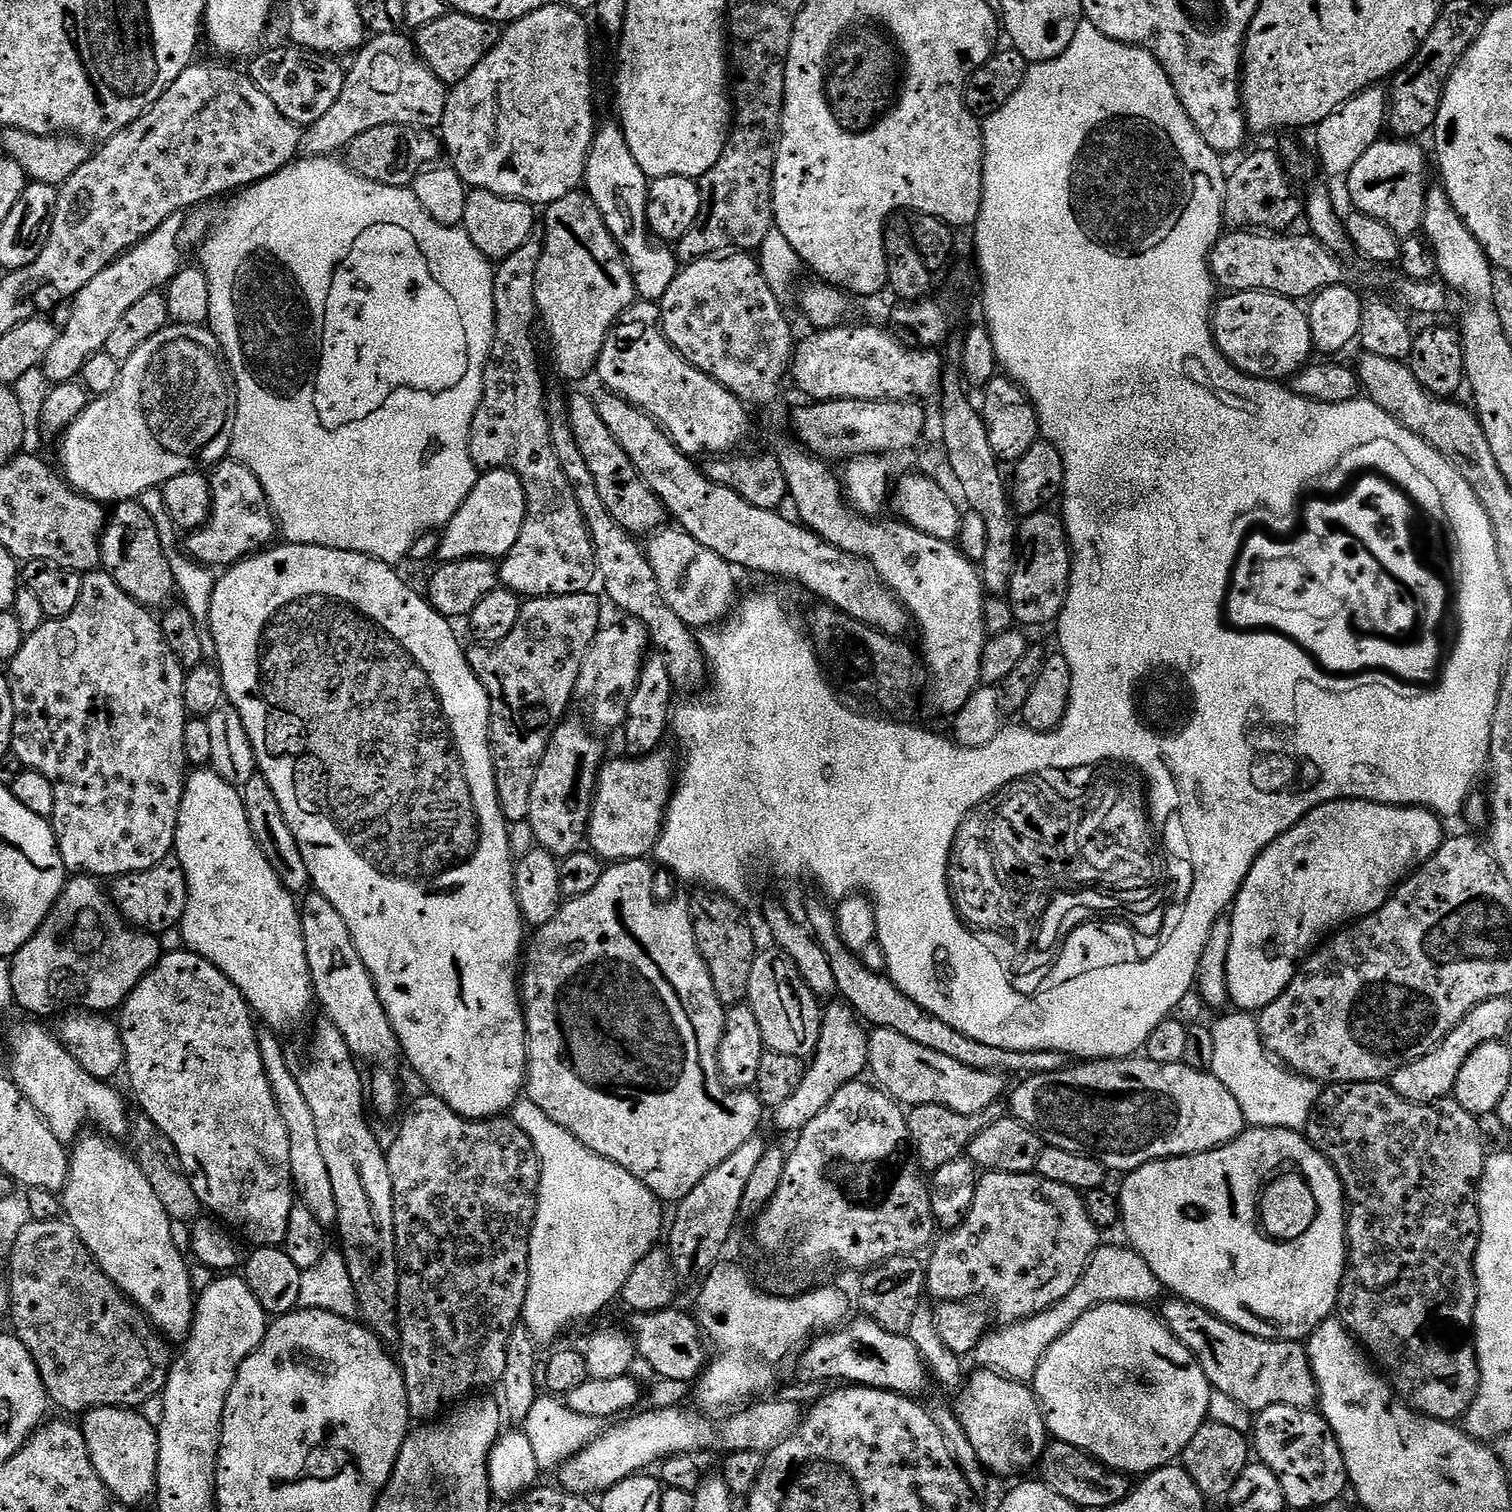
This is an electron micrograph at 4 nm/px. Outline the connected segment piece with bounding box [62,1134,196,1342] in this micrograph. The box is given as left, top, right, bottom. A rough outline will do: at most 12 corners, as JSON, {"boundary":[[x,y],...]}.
{"boundary":[[103,1134],[77,1139],[64,1212],[160,1335],[196,1300],[172,1218]]}

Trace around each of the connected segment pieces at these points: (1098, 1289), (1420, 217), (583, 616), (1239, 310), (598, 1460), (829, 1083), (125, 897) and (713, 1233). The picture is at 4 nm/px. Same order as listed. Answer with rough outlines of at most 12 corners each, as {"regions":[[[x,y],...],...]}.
{"regions":[[[1131,1247],[1097,1248],[1058,1302],[977,1342],[975,1367],[1031,1381],[1100,1304],[1151,1305],[1162,1285]],[[1381,138],[1346,175],[1351,207],[1401,238],[1424,227],[1419,143]],[[589,590],[537,596],[496,656],[467,649],[492,703],[509,825],[602,627]],[[1225,295],[1212,337],[1238,371],[1287,381],[1314,356],[1307,311]],[[656,1408],[560,1465],[588,1498],[716,1440],[704,1414]],[[847,1004],[823,1009],[804,1080],[774,1110],[800,1133],[842,1086],[865,1075],[865,1025]],[[180,860],[117,876],[112,903],[149,934],[179,929],[188,905]],[[746,1141],[675,1205],[666,1251],[703,1277],[741,1219],[765,1149]]]}

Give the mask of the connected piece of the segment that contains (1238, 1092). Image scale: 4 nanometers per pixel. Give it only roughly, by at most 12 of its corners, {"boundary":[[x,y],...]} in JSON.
{"boundary":[[1255,1015],[1212,1028],[1212,1075],[1245,1125],[1307,1129],[1322,1091],[1269,1056]]}

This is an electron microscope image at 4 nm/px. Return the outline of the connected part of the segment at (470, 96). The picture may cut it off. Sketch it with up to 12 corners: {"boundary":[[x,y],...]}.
{"boundary":[[514,20],[440,123],[469,189],[547,206],[584,183],[592,40]]}

